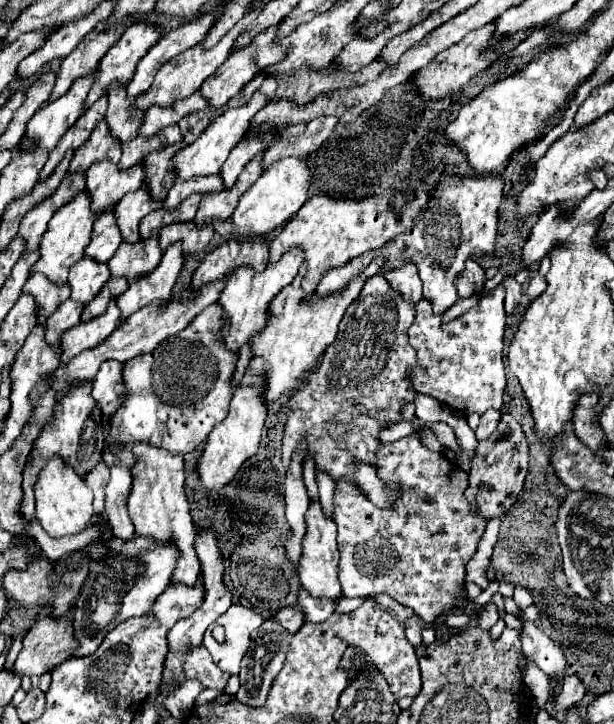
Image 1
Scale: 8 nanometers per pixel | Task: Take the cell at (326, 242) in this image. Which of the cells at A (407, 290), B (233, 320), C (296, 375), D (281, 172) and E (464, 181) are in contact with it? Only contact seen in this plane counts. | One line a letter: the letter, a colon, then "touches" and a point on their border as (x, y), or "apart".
A: apart
B: touches (287, 251)
C: touches (303, 278)
D: touches (297, 210)
E: touches (348, 262)

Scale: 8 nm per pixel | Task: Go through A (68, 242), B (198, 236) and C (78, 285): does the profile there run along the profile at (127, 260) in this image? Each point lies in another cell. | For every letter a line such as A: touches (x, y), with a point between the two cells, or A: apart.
A: apart
B: touches (159, 241)
C: touches (109, 269)

